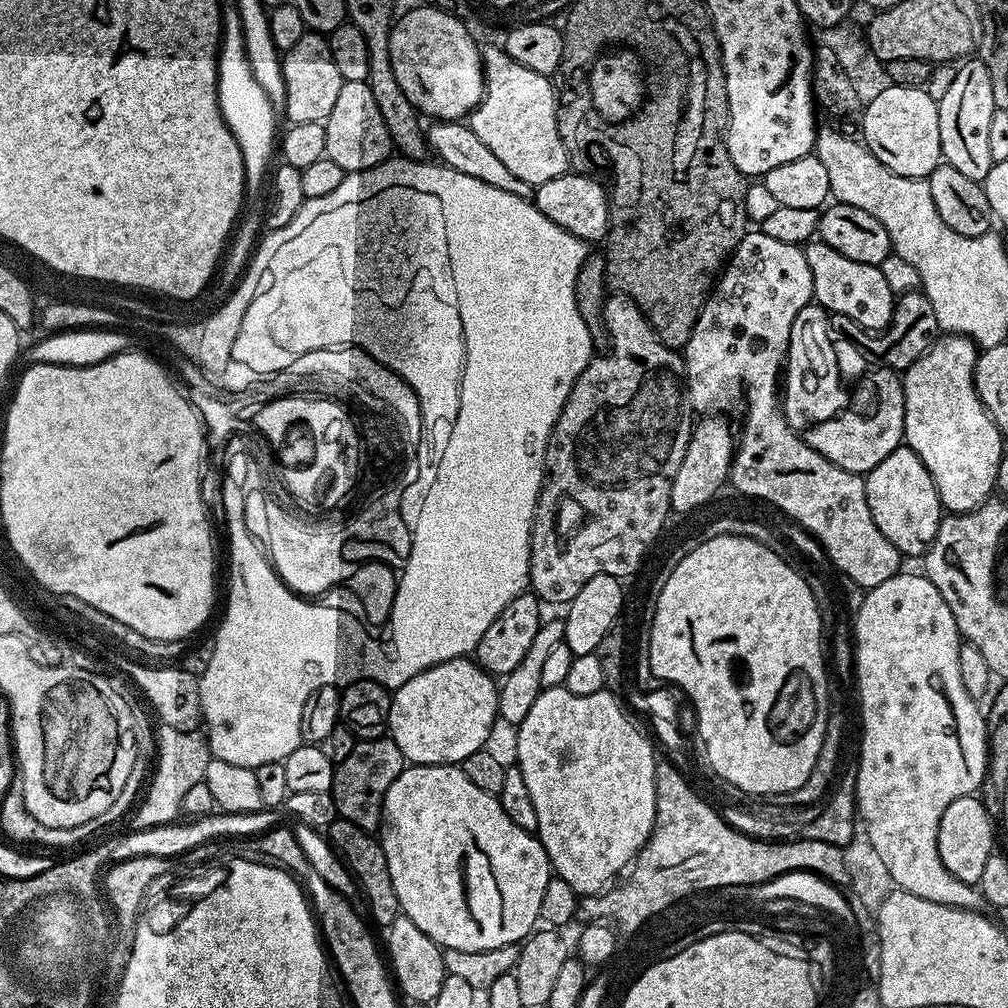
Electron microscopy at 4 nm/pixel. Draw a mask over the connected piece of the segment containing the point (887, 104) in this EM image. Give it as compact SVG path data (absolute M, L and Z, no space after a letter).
M892 84L878 98L863 105L862 143L870 154L874 154L874 158L878 158L878 162L882 162L882 166L894 170L894 174L926 178L942 163L938 134L939 109L939 103L930 98L927 87Z

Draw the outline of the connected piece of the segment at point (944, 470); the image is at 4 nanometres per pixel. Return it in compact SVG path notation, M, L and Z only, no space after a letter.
M944 334L911 366L903 369L903 443L926 466L941 505L949 513L972 512L996 492L1005 441L976 393L978 349L966 336Z

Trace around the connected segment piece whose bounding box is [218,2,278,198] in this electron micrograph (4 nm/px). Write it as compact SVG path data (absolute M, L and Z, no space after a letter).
M228 2L221 7L220 10L220 19L222 21L222 47L218 53L218 87L220 90L220 109L222 110L222 114L224 115L224 120L228 124L228 129L232 131L234 134L234 138L238 142L238 146L240 147L240 153L242 154L242 158L244 159L244 186L247 192L247 195L252 198L259 197L261 195L260 192L260 183L264 180L264 171L268 168L268 159L271 158L272 152L274 156L274 145L278 140L278 132L276 136L276 116L277 113L274 111L272 104L266 98L266 94L262 90L262 86L258 86L258 82L254 78L254 74L250 70L250 66L248 65L248 55L246 54L246 50L244 49L244 28L240 25L240 10L236 7L235 3Z

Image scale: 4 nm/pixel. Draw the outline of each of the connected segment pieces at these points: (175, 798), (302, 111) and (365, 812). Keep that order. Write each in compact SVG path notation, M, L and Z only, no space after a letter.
M160 724L158 735L155 737L154 771L147 781L142 799L131 813L131 827L139 830L173 823L181 815L182 798L192 787L204 783L209 759L208 741L199 731L183 732L174 730L174 726Z
M305 31L293 48L283 53L282 67L286 86L283 111L288 112L289 121L301 124L327 120L330 110L334 110L338 90L342 90L345 82L342 74L338 74L338 66L334 66L334 58L330 58L327 39L319 32Z
M385 734L373 740L357 740L349 756L342 758L342 762L336 765L331 794L337 817L354 822L354 826L362 830L375 833L382 824L386 790L390 790L390 782L402 774L405 766L402 750L398 750L391 736Z

